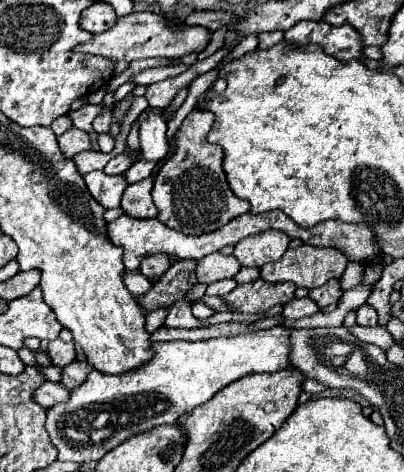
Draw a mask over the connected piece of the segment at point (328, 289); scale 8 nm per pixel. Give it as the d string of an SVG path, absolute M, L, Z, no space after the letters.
M332 278L332 280L330 280L330 282L326 282L324 286L310 290L310 292L308 292L308 296L310 296L314 302L318 302L318 306L320 306L320 308L324 308L324 306L328 306L328 304L334 304L334 302L338 302L338 300L340 300L340 296L342 296L340 280L338 280L338 278L336 278L336 280Z

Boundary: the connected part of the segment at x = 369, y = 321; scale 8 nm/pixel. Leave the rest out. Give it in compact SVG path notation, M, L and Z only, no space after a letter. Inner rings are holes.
M364 304L358 310L358 324L360 326L378 326L378 312L372 306Z

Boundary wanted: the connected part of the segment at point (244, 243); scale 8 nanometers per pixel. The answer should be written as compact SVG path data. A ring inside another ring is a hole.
M268 230L240 240L234 246L234 256L242 266L262 266L276 262L288 250L290 238L278 230Z

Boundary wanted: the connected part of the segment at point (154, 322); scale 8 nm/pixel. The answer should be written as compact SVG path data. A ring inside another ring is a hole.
M170 308L150 310L150 314L146 316L146 330L148 330L148 332L154 332L154 330L158 330L160 326L164 326L164 320L166 320L168 312L170 312Z

